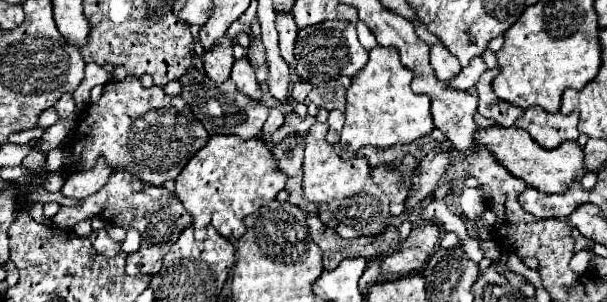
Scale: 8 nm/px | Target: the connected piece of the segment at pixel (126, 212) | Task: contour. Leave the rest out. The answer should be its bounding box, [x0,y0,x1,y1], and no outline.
[54,170,192,276]

